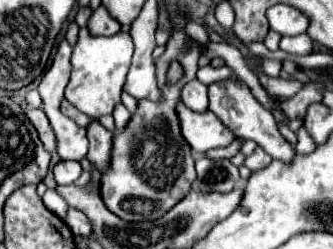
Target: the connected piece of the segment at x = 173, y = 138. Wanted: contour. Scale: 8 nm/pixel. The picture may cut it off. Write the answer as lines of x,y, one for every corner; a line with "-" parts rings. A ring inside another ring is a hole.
174,19
176,33
166,45
166,53
156,59
158,67
158,87
164,93
162,103
152,103
152,101
138,101
138,109
132,115
130,123
126,125
124,131
116,131
114,135
114,153
112,153
112,165
110,171
102,175
102,199
106,207
118,215
124,221
156,221
164,213
168,213
178,201
184,199
184,195
190,193
190,187
194,183
194,157
190,153
190,145
186,145
184,137
180,135
180,125
176,117
176,103
180,97
180,89
196,79
198,71
198,57
200,49
194,47
190,53
182,55
182,49
186,45
186,35
180,31
184,27
184,19
-
172,59
182,61
184,77
178,83
168,85
166,73
168,65

